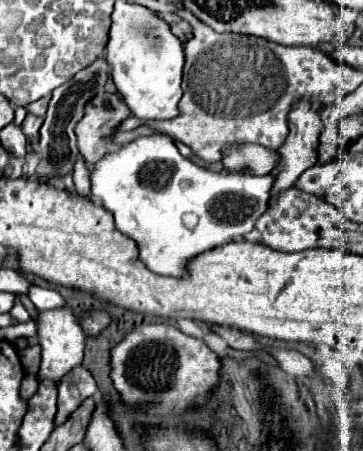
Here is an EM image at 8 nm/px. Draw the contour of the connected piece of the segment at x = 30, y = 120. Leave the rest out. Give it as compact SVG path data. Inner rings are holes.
M27 114L27 118L21 124L21 130L25 132L31 146L39 144L39 128L41 128L41 124L43 124L43 118L37 118L33 114Z

